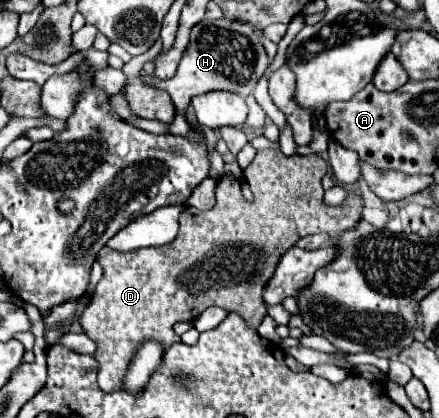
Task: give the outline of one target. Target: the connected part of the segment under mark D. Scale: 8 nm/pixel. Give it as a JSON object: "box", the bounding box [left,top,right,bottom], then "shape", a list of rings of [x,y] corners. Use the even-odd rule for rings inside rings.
{"box":[82,150,362,392],"shape":[[[258,150],[254,162],[246,168],[246,182],[254,194],[256,202],[248,202],[240,192],[240,182],[232,176],[224,176],[216,188],[216,206],[212,210],[196,210],[186,206],[180,218],[180,230],[172,244],[164,246],[150,246],[138,248],[132,252],[116,252],[104,246],[98,254],[98,262],[104,268],[104,276],[96,286],[96,292],[82,314],[82,330],[98,344],[96,360],[100,364],[98,384],[104,392],[116,390],[124,382],[126,368],[132,360],[132,352],[142,344],[144,338],[156,338],[164,344],[164,348],[176,342],[174,324],[176,322],[192,322],[200,312],[210,306],[220,306],[228,312],[240,314],[250,328],[258,328],[264,316],[268,314],[268,306],[264,304],[260,292],[264,284],[268,284],[268,276],[276,270],[276,260],[280,260],[280,252],[284,248],[292,248],[300,238],[326,232],[330,236],[338,236],[348,228],[356,228],[362,216],[362,198],[350,196],[340,206],[326,206],[322,196],[322,176],[326,174],[326,162],[320,154],[306,154],[306,156],[284,156],[278,150]],[[282,170],[284,176],[292,176],[290,184],[284,184],[282,196],[274,200],[258,202],[262,198],[270,198],[280,190],[282,184]]]}

